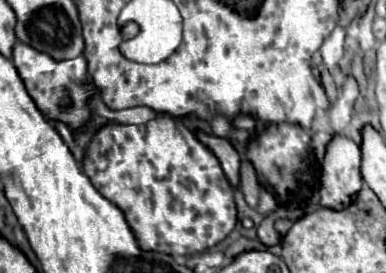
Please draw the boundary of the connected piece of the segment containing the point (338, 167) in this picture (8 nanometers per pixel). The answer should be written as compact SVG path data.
M335 135L325 149L321 175L321 205L343 209L363 187L361 179L361 149L345 135Z

